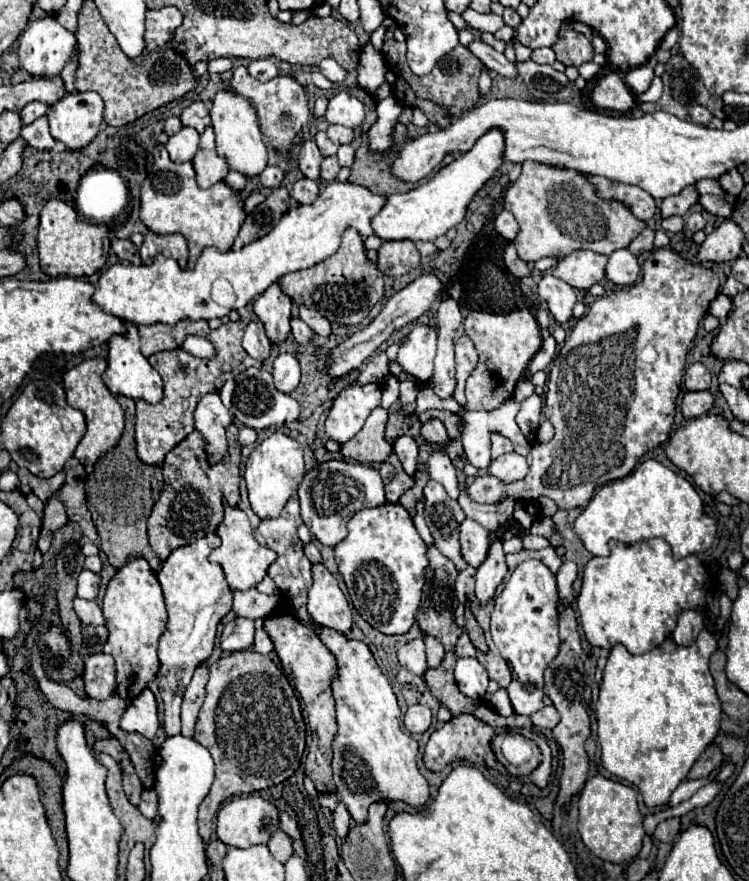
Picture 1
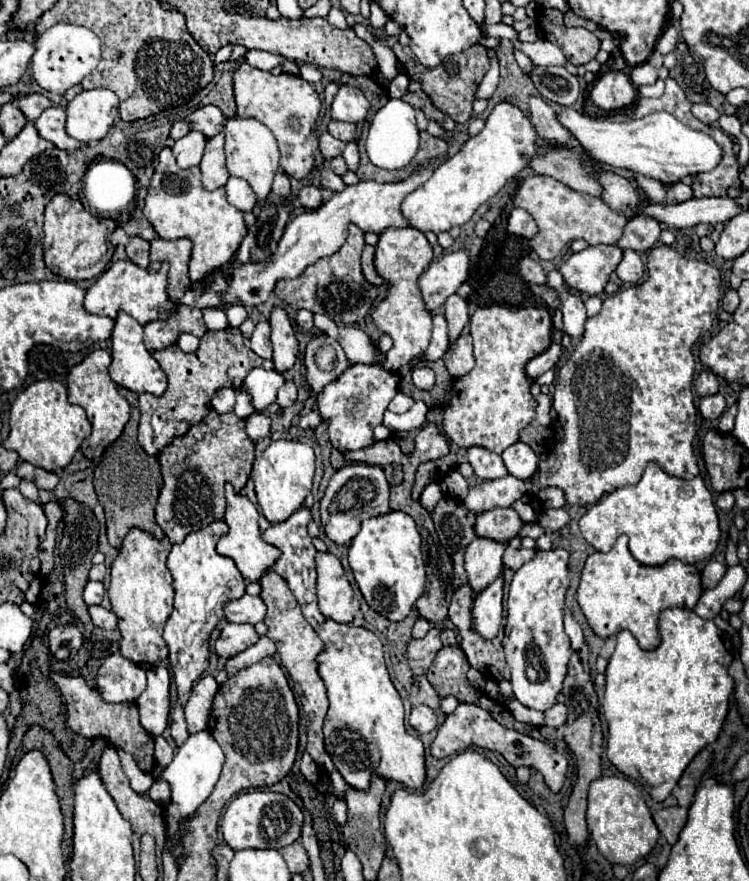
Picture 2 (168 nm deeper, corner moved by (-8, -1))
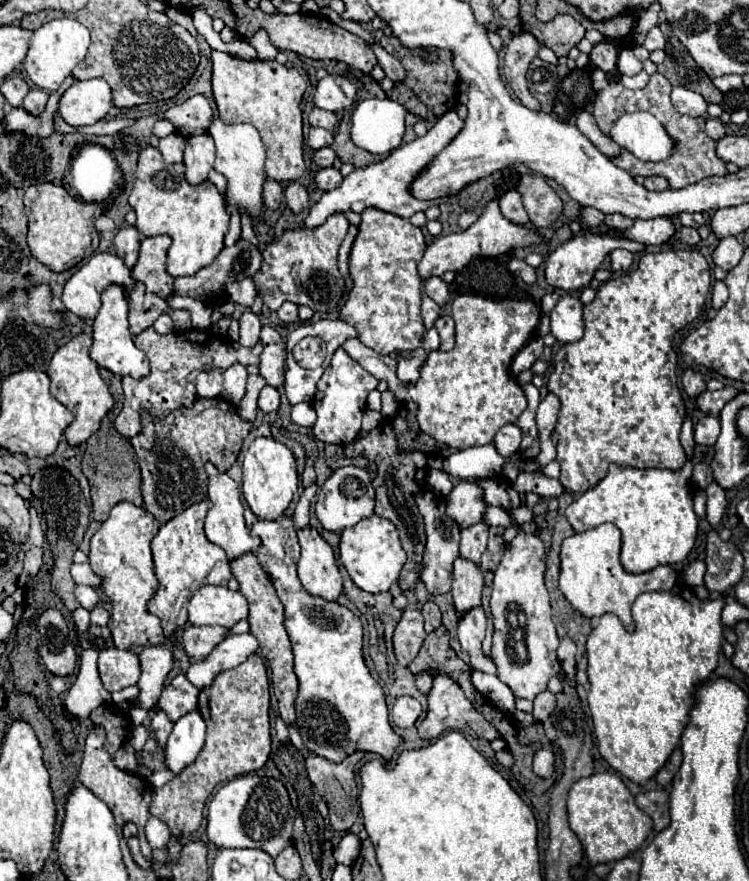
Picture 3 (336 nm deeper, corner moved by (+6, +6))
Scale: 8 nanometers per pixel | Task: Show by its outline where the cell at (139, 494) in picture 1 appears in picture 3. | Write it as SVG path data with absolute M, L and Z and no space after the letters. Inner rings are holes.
M101 370L101 378L107 382L113 398L115 398L115 406L109 410L109 414L105 416L105 420L101 422L101 428L97 434L93 434L87 442L85 442L85 454L83 454L83 474L87 476L89 484L91 484L91 502L93 502L93 518L97 522L105 522L111 508L119 502L131 502L137 508L143 508L143 500L141 500L141 470L139 470L139 462L135 456L135 450L131 446L131 442L127 438L123 438L117 430L115 430L115 418L123 408L123 388L121 388L121 378L111 374L109 370Z

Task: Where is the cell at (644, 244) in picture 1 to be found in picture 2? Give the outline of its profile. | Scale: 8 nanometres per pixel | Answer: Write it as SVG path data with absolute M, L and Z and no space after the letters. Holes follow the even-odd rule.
M633 217L627 221L617 247L633 249L633 251L647 251L659 241L659 233L661 233L661 225L655 219Z

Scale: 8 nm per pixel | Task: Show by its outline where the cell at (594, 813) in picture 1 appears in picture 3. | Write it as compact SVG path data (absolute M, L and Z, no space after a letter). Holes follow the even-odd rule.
M611 772L591 774L577 780L569 790L567 812L569 826L581 840L591 864L617 862L637 852L653 828L651 818L637 808L635 798L623 784L623 780Z

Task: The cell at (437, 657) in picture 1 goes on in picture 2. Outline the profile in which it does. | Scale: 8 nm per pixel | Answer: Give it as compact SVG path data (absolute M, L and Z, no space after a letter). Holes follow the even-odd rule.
M435 627L429 629L423 639L411 639L409 649L407 649L407 659L409 659L411 671L417 675L425 675L441 647L443 645L439 639L439 629L435 629Z

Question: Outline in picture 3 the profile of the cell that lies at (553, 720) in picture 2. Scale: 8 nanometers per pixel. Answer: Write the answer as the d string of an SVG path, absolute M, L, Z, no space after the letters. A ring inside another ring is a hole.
M541 692L533 702L535 702L533 718L535 718L537 722L543 722L543 720L549 718L549 714L551 714L553 708L555 708L555 694L551 694L551 692Z

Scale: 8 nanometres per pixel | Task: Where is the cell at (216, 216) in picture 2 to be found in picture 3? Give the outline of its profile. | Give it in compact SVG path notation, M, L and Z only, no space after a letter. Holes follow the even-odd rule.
M147 146L139 154L137 180L129 196L131 208L137 214L137 230L143 236L169 234L173 244L167 256L167 272L177 276L193 276L201 268L209 266L223 248L223 236L229 228L229 212L225 198L209 182L191 186L185 180L183 164L165 164L161 152L153 146Z

